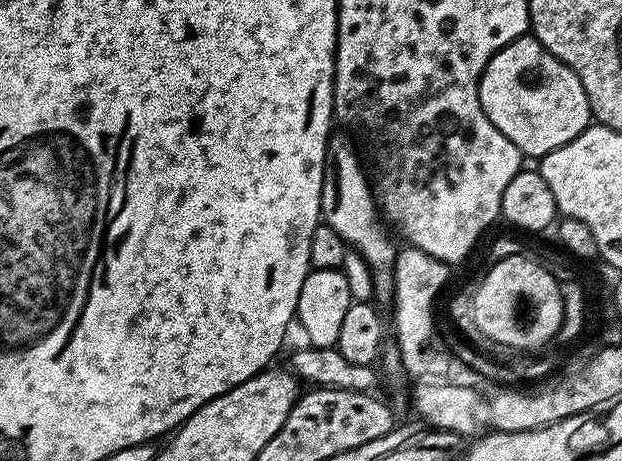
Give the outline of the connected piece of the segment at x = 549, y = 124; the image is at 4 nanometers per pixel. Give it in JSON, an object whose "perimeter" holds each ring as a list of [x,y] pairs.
{"perimeter":[[[530,34],[513,40],[492,57],[484,74],[478,79],[478,89],[480,106],[492,126],[496,126],[500,134],[509,138],[522,151],[523,156],[547,156],[552,150],[572,142],[572,138],[579,136],[592,123],[588,94],[580,78],[576,78],[576,74],[572,74],[572,70],[564,66],[564,62],[548,54],[548,50],[544,50],[544,46],[540,46],[540,42]]]}

